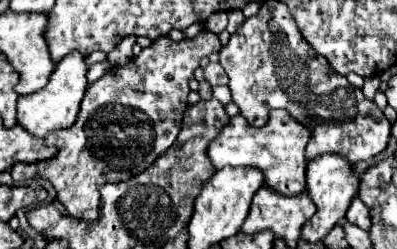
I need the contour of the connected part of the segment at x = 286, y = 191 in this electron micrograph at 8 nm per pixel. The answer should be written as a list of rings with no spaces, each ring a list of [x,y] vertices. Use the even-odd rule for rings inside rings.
[[[286,110],[270,112],[270,120],[262,128],[250,126],[242,116],[230,118],[220,134],[208,146],[208,158],[216,170],[224,166],[252,166],[264,174],[264,186],[282,196],[298,196],[306,188],[306,158],[304,148],[310,140],[310,130],[296,122]]]

